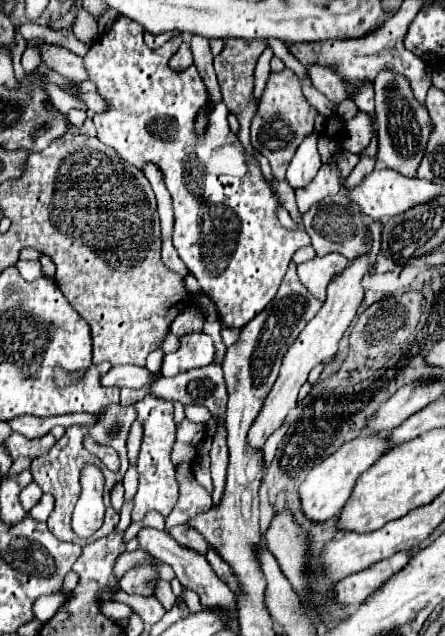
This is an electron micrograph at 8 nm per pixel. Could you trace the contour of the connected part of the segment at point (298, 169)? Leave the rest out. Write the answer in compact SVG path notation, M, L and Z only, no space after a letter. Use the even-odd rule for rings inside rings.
M312 133L300 143L294 159L290 161L288 171L286 171L286 183L292 189L306 187L314 179L320 167L322 167L322 161L316 149L316 133Z

